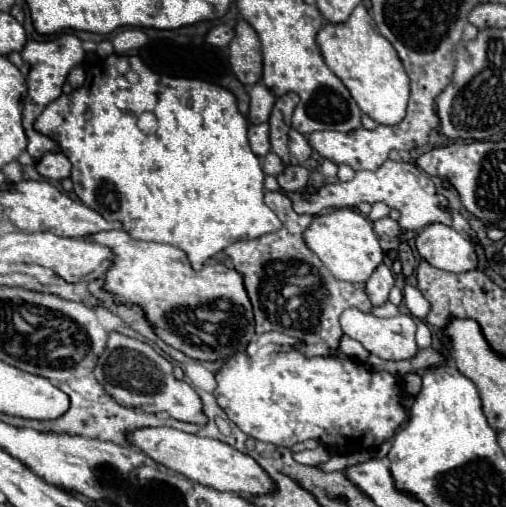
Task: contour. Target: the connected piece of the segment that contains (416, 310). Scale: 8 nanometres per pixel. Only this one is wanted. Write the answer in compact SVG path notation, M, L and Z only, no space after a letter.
M408 283L404 285L402 293L404 293L404 301L406 301L410 313L412 313L414 317L426 319L426 315L428 315L428 311L430 311L430 303L422 297L422 293L420 293L414 285L408 285Z

